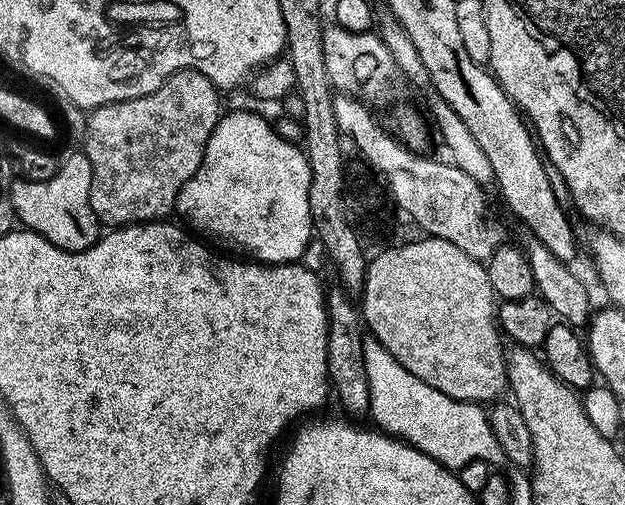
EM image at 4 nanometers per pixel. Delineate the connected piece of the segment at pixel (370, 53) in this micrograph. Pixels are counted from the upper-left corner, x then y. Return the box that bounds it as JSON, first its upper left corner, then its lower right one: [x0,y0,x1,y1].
[322,23,405,107]

